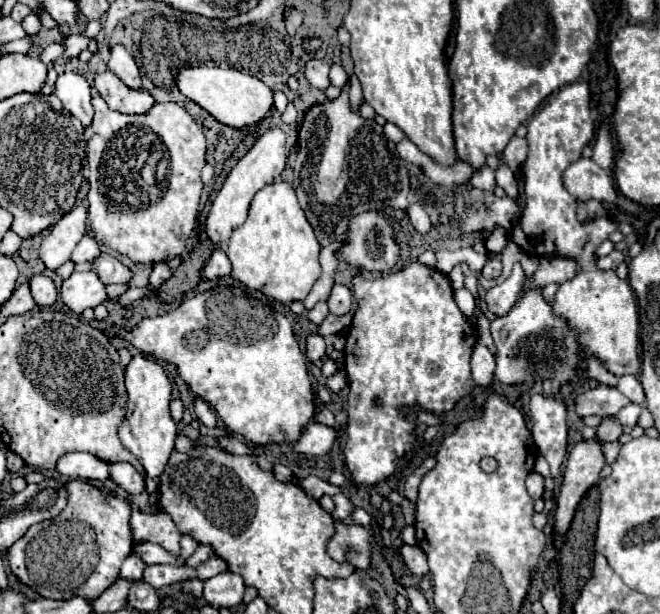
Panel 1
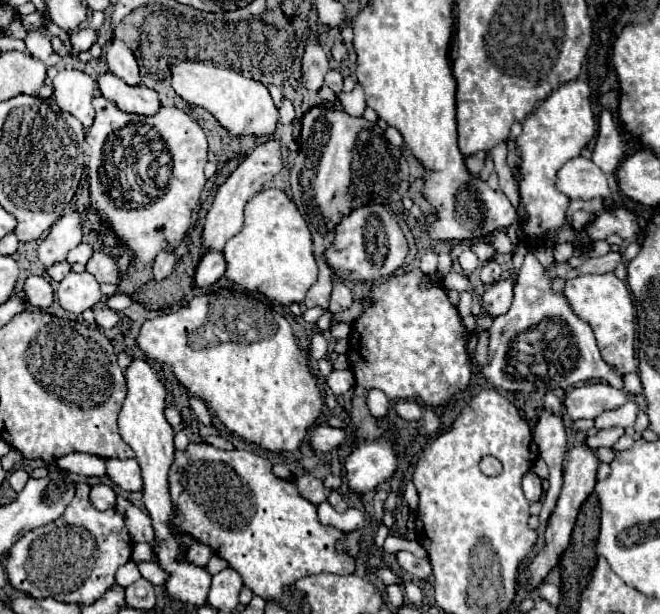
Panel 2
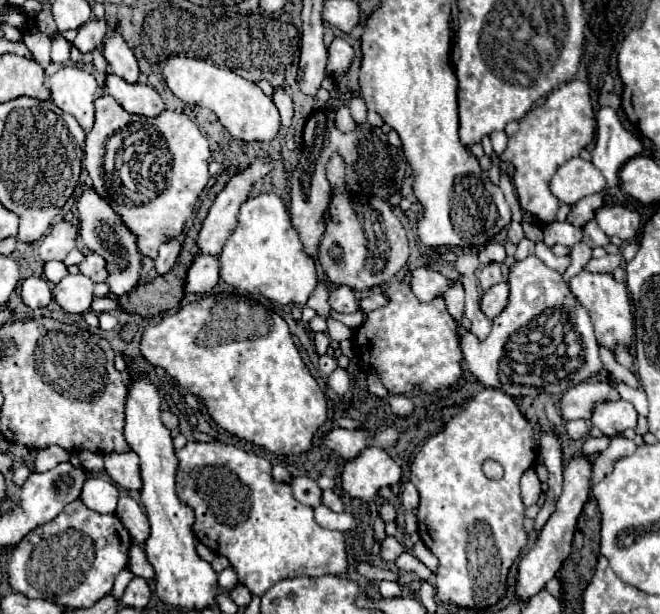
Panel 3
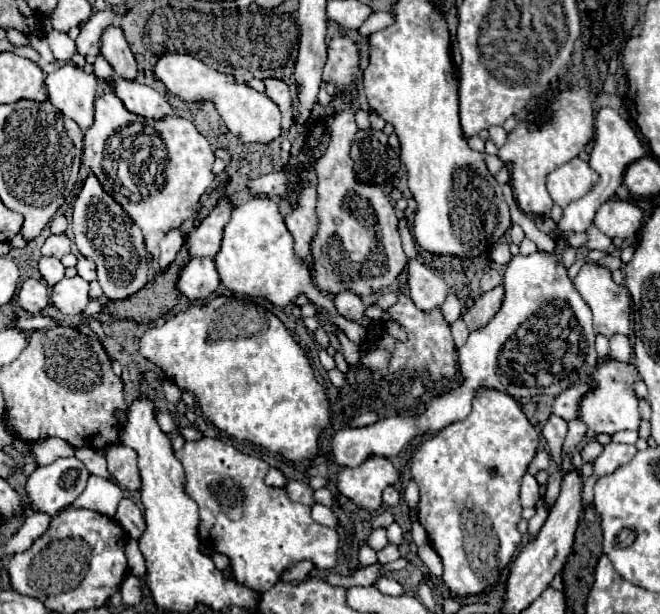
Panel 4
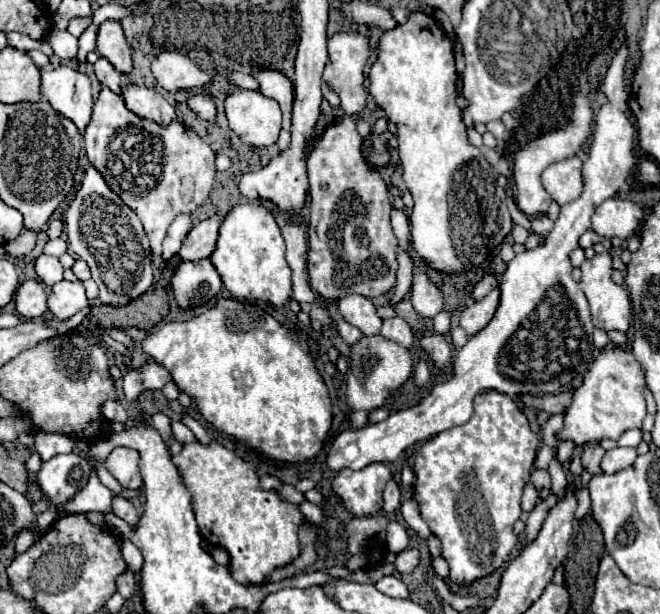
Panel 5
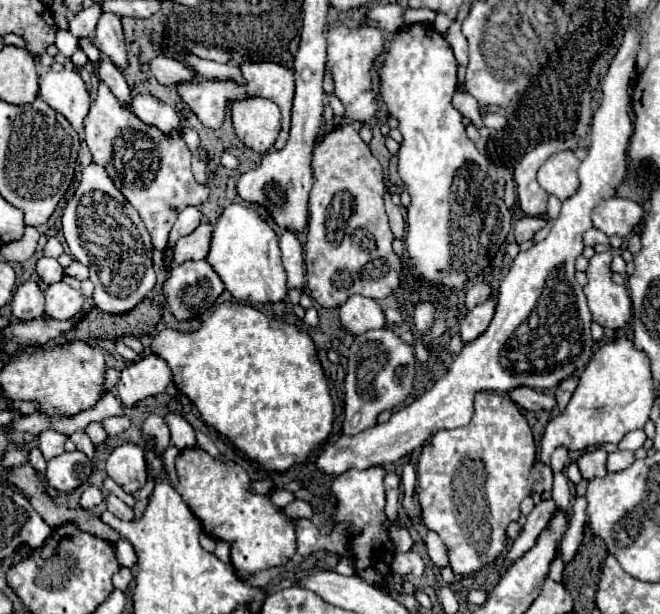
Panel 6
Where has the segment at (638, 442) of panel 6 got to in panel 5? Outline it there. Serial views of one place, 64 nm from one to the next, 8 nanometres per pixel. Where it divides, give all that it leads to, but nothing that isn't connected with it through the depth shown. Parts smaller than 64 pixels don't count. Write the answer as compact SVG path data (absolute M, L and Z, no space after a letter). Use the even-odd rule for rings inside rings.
M628 430L628 432L624 432L618 438L618 444L620 446L632 446L632 448L636 448L640 444L640 440L642 440L642 430Z

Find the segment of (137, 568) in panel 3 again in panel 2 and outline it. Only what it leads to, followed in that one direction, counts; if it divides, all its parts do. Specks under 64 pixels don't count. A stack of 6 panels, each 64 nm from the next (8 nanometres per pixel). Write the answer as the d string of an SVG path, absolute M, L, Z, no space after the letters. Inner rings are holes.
M140 562L138 564L142 576L152 582L154 586L162 586L168 580L168 572L158 564L158 562Z

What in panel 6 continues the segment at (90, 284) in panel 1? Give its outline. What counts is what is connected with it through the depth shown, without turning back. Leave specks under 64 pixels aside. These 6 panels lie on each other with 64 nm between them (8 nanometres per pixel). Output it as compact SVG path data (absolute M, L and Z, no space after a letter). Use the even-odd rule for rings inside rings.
M56 282L48 286L46 296L46 314L56 320L70 320L84 306L82 290L70 288L66 282Z

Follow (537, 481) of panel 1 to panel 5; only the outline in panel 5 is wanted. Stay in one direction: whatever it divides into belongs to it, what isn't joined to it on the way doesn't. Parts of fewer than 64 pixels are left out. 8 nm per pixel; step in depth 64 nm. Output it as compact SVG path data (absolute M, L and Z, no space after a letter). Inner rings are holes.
M528 482L528 484L526 484L526 488L524 488L524 494L522 494L522 508L530 512L530 510L534 508L536 500L538 500L538 490L534 488L534 484L532 484L532 482Z

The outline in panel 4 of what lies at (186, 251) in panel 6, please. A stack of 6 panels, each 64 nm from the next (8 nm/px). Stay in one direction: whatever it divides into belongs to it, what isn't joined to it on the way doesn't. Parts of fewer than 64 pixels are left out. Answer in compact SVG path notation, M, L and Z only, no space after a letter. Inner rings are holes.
M220 198L214 210L202 220L202 224L190 234L188 238L188 252L190 256L208 256L214 258L222 244L224 226L230 220L234 206L230 198Z

